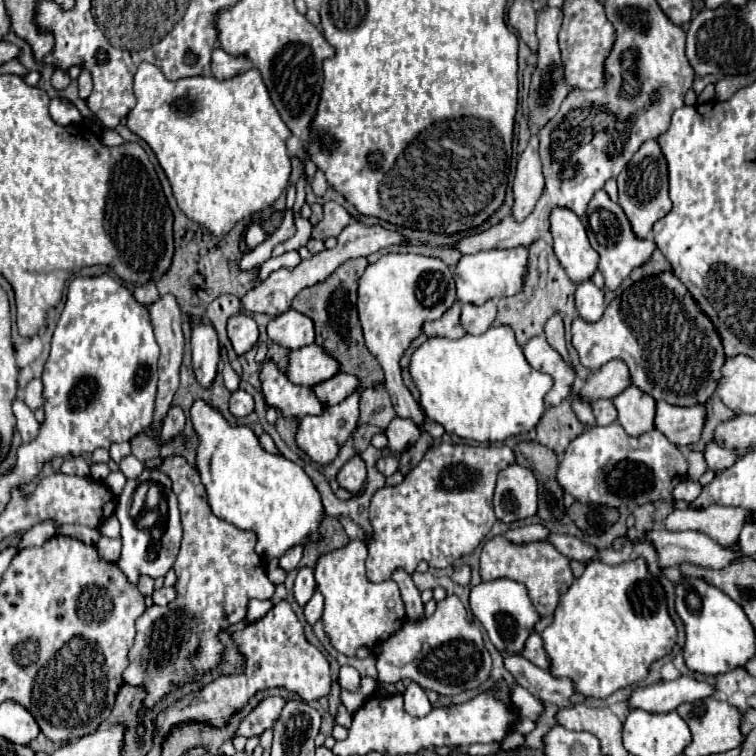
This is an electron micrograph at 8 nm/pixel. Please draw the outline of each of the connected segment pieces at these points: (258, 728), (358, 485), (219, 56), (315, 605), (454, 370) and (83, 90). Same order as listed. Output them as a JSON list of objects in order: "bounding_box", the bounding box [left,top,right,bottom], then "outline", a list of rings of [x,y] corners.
[{"bounding_box":[233,695,285,737],"outline":[[[277,695],[265,697],[263,701],[259,701],[259,705],[255,709],[251,709],[251,713],[247,717],[241,719],[233,737],[237,737],[237,735],[243,735],[243,737],[253,737],[255,735],[255,737],[259,737],[265,729],[275,725],[275,721],[281,715],[283,705],[285,705],[283,697],[277,697]]]},{"bounding_box":[337,455,367,493],"outline":[[[359,455],[351,457],[343,467],[341,471],[337,473],[337,483],[341,487],[345,487],[347,491],[351,493],[359,493],[363,489],[363,483],[367,479],[367,471],[365,471],[365,463],[361,461]]]},{"bounding_box":[211,49,253,79],"outline":[[[215,49],[211,57],[211,69],[217,79],[229,79],[237,75],[237,71],[247,71],[251,69],[253,63],[245,55],[231,55],[223,49]]]},{"bounding_box":[305,591,323,625],"outline":[[[315,591],[313,597],[309,599],[309,603],[305,605],[305,619],[313,625],[315,621],[321,619],[321,613],[323,613],[323,595],[319,591]]]},{"bounding_box":[409,327,553,443],"outline":[[[489,327],[481,335],[463,335],[461,339],[429,337],[411,355],[409,373],[421,393],[421,407],[431,421],[441,423],[451,435],[481,443],[505,441],[507,437],[531,431],[545,411],[543,397],[553,385],[553,379],[549,375],[535,371],[525,361],[525,355],[517,345],[511,327]]]},{"bounding_box":[79,65,91,99],"outline":[[[81,65],[81,75],[79,75],[79,97],[87,99],[87,95],[91,93],[91,73]]]}]

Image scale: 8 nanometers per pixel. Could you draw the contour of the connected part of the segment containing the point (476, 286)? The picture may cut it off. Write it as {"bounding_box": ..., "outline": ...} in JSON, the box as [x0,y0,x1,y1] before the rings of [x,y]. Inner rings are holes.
{"bounding_box":[453,247,527,305],"outline":[[[525,247],[491,249],[491,251],[479,251],[475,255],[463,255],[453,271],[455,285],[457,285],[457,299],[461,303],[481,305],[495,297],[515,295],[521,289],[521,279],[525,275],[525,263],[527,263]]]}

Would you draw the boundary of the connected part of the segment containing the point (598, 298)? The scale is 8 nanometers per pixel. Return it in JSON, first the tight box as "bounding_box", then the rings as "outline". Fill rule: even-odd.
{"bounding_box":[575,279,605,321],"outline":[[[591,279],[583,281],[575,293],[575,305],[579,317],[585,321],[599,321],[605,311],[605,293]]]}

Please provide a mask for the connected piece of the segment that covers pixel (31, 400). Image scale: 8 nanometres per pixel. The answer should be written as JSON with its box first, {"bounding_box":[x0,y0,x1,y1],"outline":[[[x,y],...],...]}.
{"bounding_box":[23,379,43,411],"outline":[[[31,379],[23,391],[23,401],[27,403],[27,407],[31,411],[35,411],[37,407],[43,405],[43,399],[41,399],[41,391],[43,391],[43,385],[41,385],[41,379]]]}

